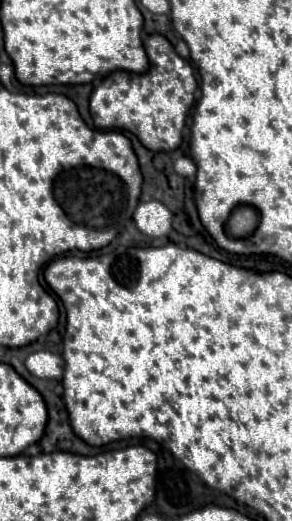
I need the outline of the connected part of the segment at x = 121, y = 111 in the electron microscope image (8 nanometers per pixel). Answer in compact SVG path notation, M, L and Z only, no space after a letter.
M152 34L144 40L146 54L150 58L150 70L146 74L132 72L112 72L90 96L90 114L96 128L102 130L128 130L138 136L138 140L148 150L174 150L182 142L182 130L186 127L188 110L196 99L198 87L192 66L182 60L172 44L160 36Z

